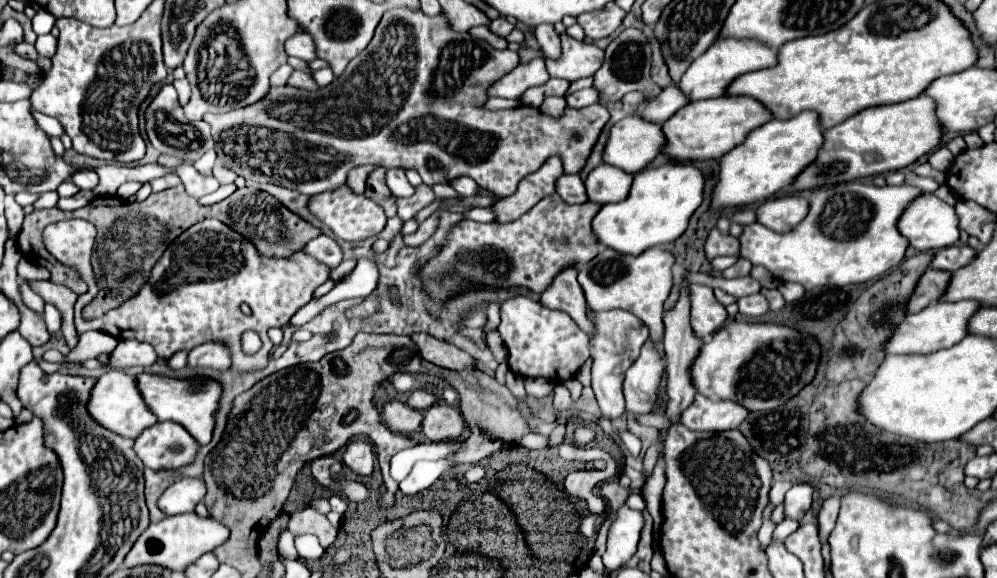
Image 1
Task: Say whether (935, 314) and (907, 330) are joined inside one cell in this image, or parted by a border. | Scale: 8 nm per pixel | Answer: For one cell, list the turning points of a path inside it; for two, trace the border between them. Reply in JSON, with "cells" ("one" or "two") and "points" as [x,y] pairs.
{"cells":"one","points":[[924,332]]}

